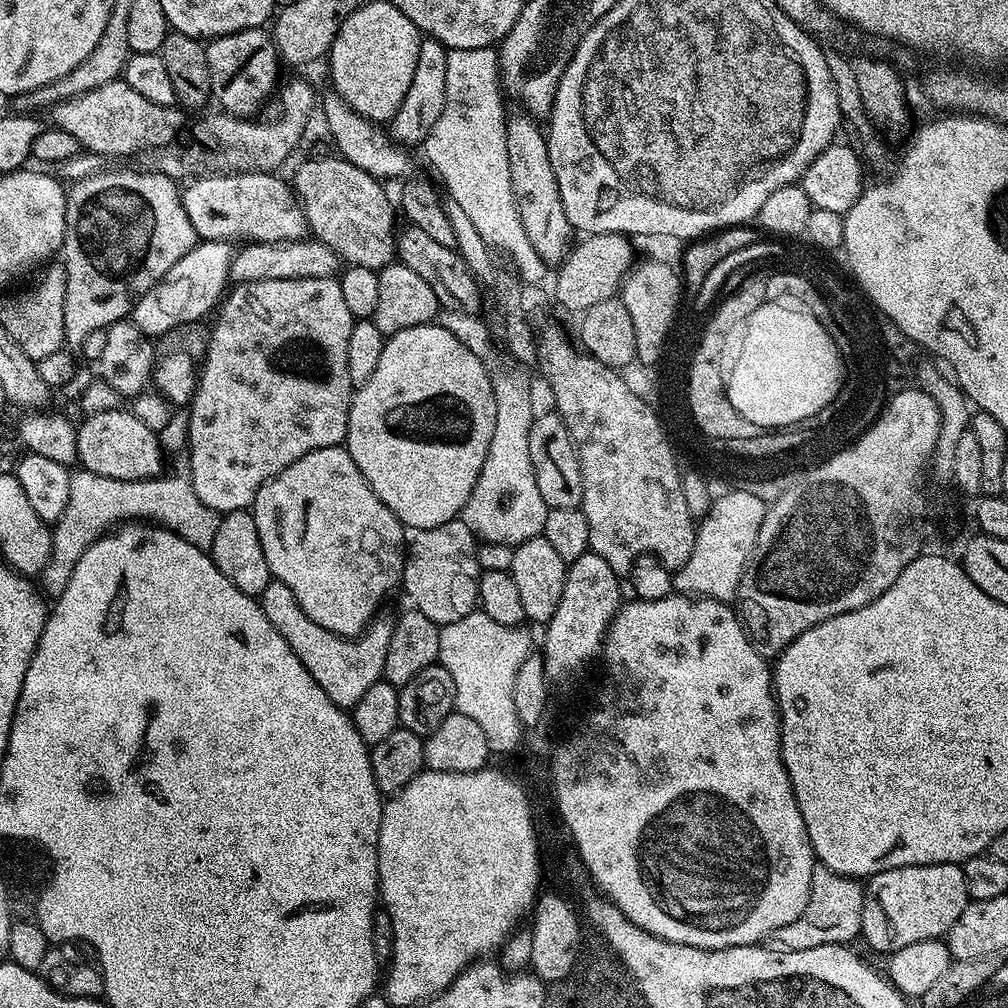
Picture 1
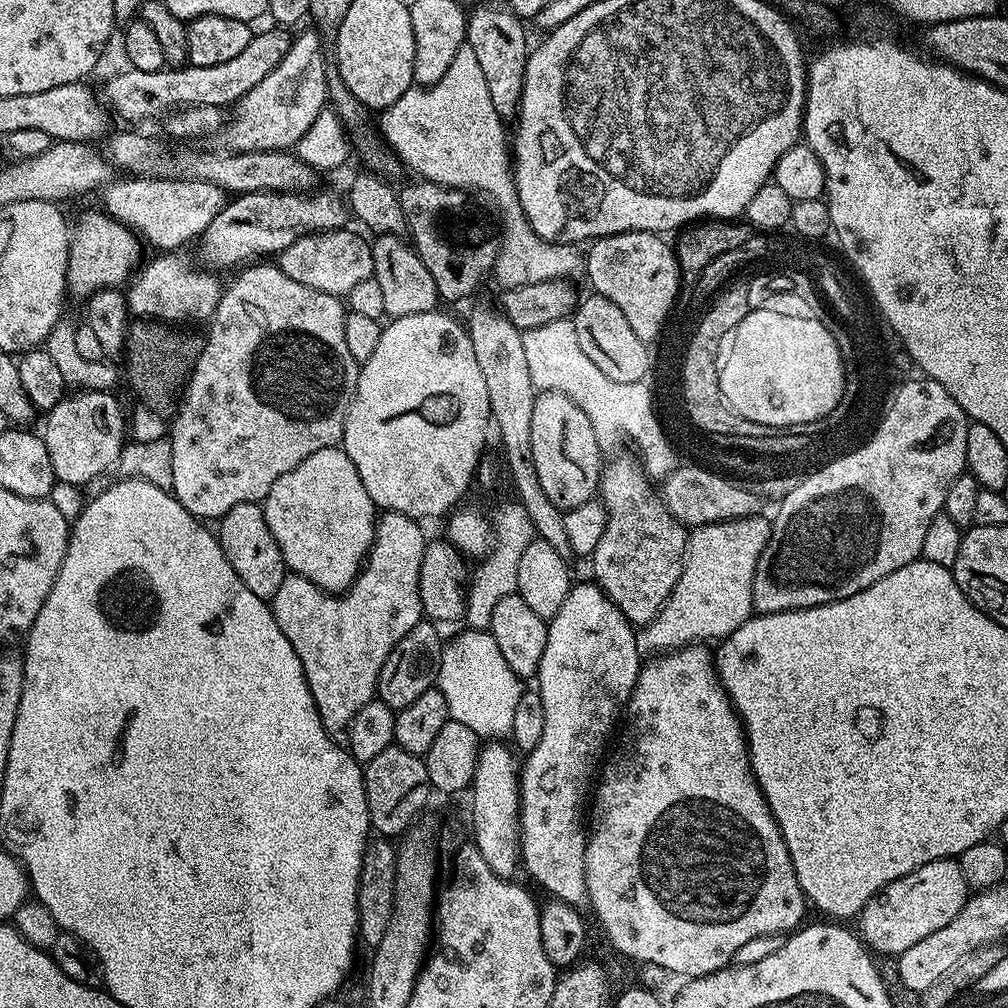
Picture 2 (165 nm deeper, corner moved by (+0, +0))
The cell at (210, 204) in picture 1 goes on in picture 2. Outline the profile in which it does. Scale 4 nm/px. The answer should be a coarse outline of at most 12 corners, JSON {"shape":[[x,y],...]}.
{"shape":[[116,178],[103,211],[156,250],[203,237],[214,182]]}

